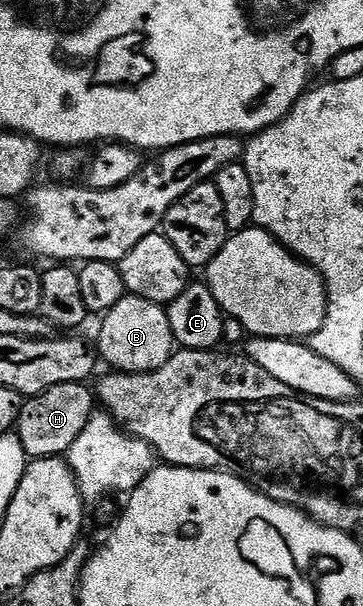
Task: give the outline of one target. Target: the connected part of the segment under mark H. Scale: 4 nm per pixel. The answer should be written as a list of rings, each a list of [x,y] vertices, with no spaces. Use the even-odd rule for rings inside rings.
[[[87,383],[59,384],[40,396],[29,399],[26,407],[20,414],[18,435],[24,443],[29,457],[43,458],[46,456],[63,457],[70,446],[86,430],[90,418],[94,414],[94,392],[88,389]]]

